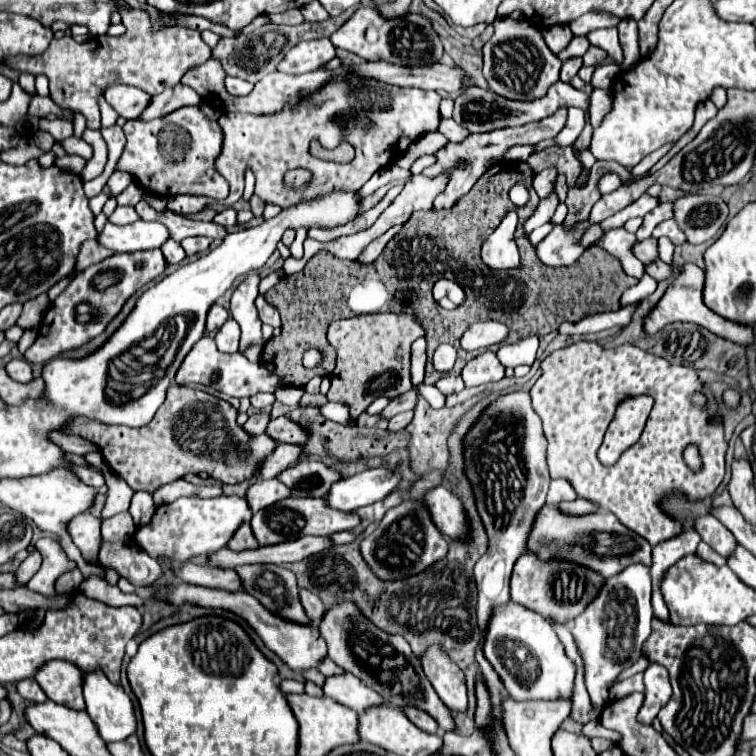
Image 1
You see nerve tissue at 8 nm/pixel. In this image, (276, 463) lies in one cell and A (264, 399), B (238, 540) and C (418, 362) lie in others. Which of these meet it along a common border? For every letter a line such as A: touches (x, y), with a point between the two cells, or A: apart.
A: apart
B: apart
C: apart

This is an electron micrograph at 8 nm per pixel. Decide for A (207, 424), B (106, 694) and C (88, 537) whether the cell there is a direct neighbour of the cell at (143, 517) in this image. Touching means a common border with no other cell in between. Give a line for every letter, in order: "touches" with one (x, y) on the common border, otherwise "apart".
A: touches (143, 490)
B: apart
C: apart

